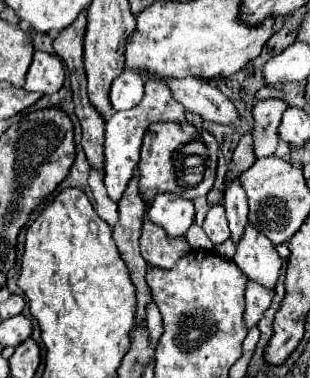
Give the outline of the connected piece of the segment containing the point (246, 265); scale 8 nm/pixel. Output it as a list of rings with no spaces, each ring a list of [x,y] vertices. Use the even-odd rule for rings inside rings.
[[[246,225],[244,237],[240,239],[234,255],[234,263],[248,275],[250,281],[274,289],[282,261],[266,235],[262,235],[252,225]]]

